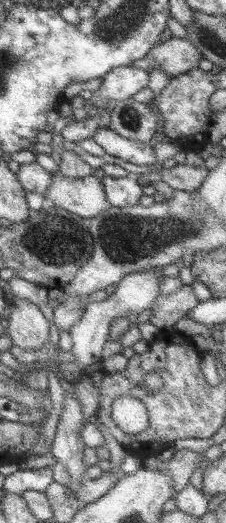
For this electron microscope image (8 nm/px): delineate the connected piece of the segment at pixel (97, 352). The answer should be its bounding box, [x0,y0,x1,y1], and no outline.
[70,268,166,372]

